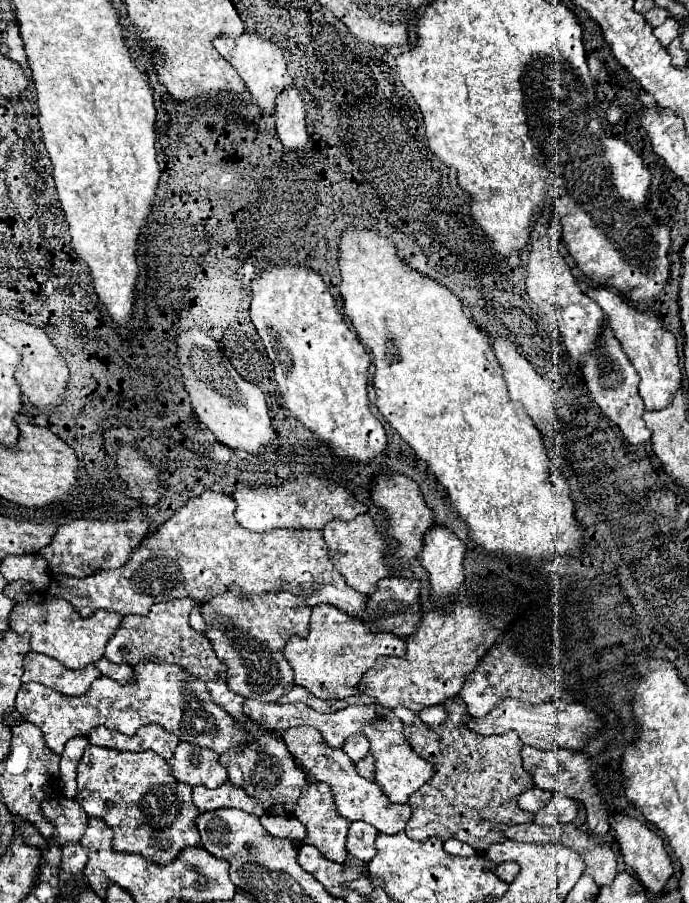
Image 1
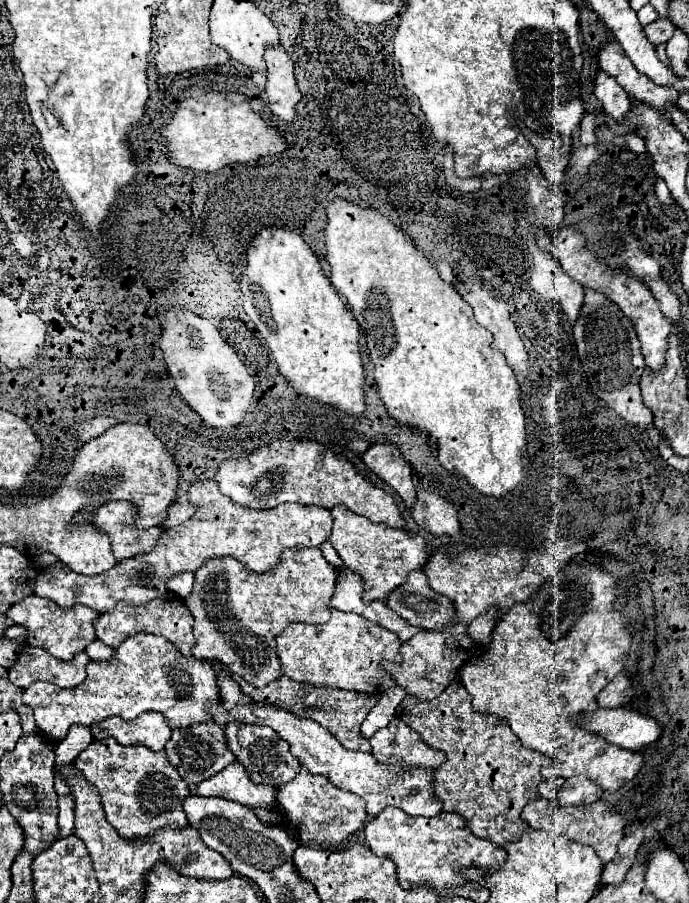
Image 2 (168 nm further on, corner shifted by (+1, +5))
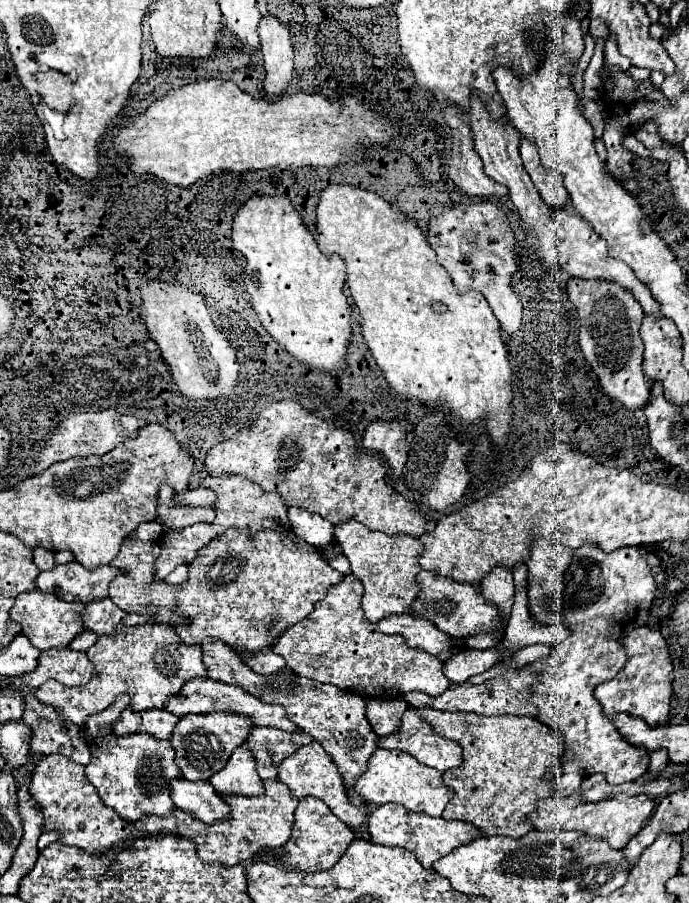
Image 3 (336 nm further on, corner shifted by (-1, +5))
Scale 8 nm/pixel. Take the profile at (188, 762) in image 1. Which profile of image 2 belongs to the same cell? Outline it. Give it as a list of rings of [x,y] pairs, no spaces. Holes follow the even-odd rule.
[[[196,723],[196,727],[188,727],[188,731],[172,731],[172,737],[164,749],[170,763],[192,787],[204,779],[214,777],[234,761],[234,755],[228,751],[228,747],[224,747],[224,727],[220,727],[218,723]]]

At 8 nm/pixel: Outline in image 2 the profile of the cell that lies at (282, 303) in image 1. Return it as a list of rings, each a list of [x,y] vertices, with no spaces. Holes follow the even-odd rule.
[[[262,229],[248,247],[240,291],[244,313],[266,339],[286,383],[300,395],[352,417],[362,417],[366,403],[358,343],[360,327],[346,303],[342,303],[338,291],[324,277],[320,259],[304,239],[292,229]],[[296,335],[302,335],[302,339],[294,339]]]

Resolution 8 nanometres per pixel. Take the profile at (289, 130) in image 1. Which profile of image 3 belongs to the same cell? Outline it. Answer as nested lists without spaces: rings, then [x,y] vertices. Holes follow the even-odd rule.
[[[264,15],[258,25],[260,35],[260,51],[264,55],[266,67],[266,83],[264,89],[270,97],[274,93],[284,93],[292,83],[294,63],[292,63],[292,43],[288,29],[274,15]]]

